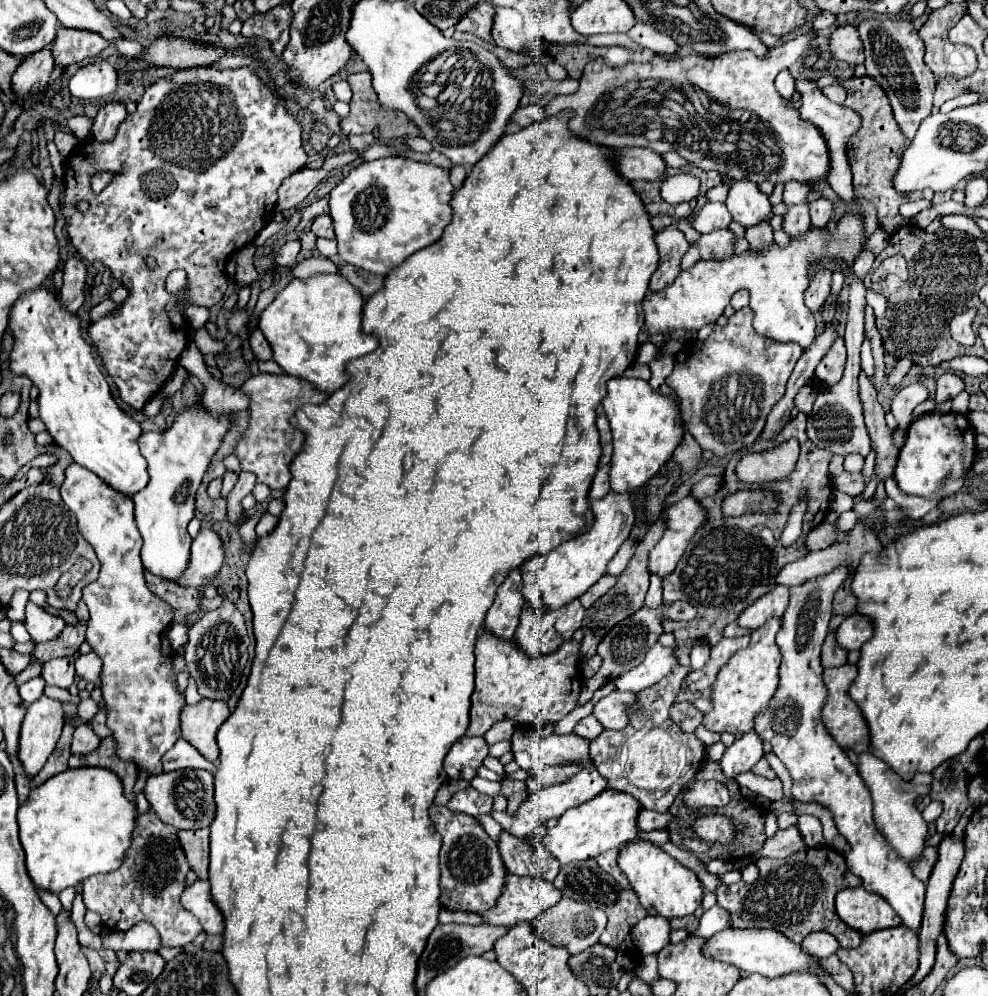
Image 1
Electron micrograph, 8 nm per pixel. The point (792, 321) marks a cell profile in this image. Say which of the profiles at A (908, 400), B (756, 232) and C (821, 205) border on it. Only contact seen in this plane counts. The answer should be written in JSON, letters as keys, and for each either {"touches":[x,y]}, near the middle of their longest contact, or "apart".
{"A":"apart","B":{"touches":[761,248]},"C":{"touches":[818,227]}}

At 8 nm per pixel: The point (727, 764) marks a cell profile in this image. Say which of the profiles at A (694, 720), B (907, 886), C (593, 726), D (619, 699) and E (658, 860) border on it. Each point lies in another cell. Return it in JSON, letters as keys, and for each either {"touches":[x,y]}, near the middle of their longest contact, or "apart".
{"A":"apart","B":{"touches":[758,735]},"C":"apart","D":"apart","E":"apart"}

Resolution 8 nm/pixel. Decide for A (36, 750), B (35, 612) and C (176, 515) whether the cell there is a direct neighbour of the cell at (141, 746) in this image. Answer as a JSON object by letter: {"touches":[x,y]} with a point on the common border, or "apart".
{"A":"apart","B":"apart","C":{"touches":[139,532]}}

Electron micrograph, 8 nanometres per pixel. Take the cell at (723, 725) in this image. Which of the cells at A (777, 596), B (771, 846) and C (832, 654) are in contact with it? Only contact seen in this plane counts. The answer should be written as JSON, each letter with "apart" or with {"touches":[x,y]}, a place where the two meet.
{"A":{"touches":[765,622]},"B":"apart","C":"apart"}

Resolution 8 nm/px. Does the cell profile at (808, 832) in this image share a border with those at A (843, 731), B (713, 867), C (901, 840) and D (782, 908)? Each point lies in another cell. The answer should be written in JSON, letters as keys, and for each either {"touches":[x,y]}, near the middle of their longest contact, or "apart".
{"A":"apart","B":"apart","C":"apart","D":{"touches":[816,847]}}

